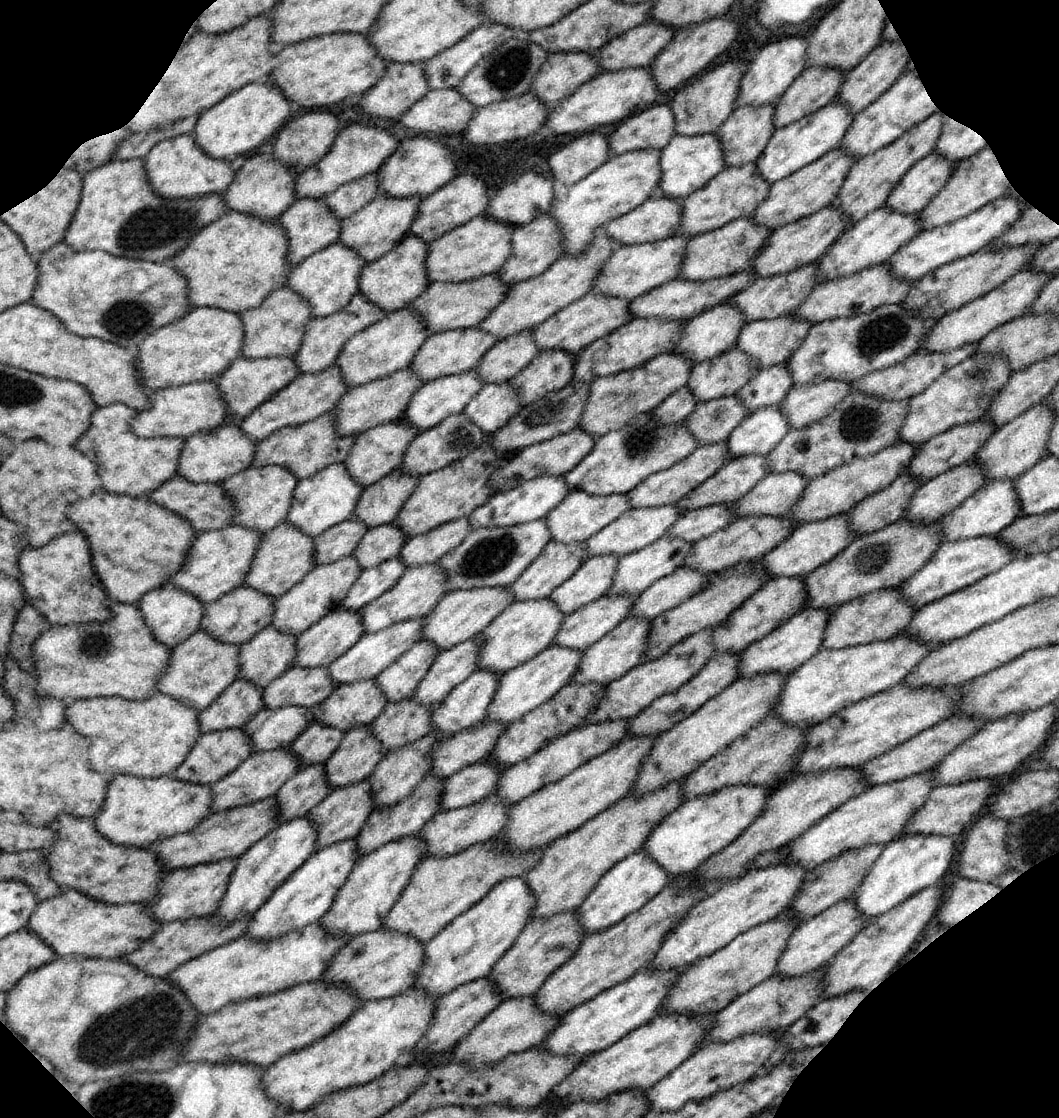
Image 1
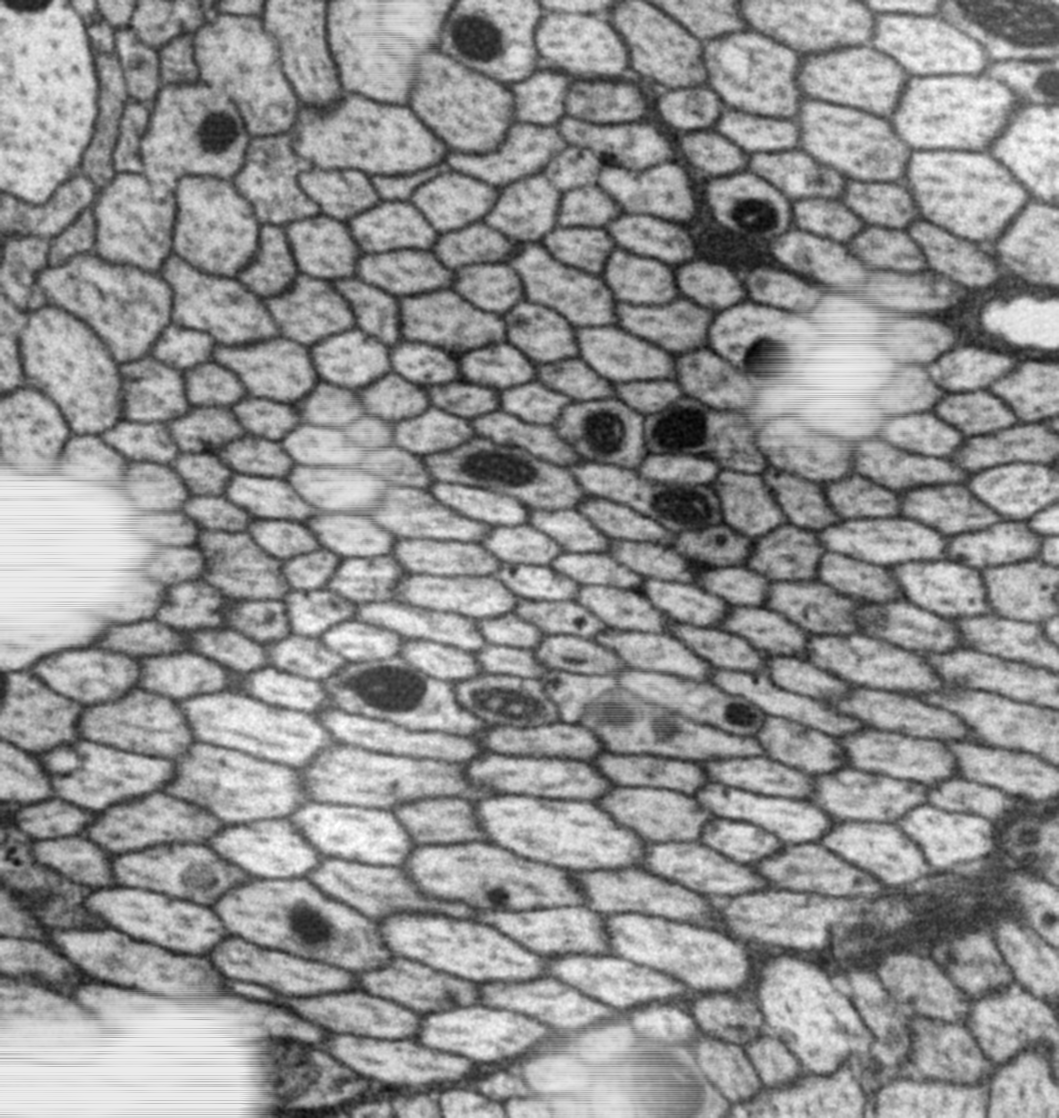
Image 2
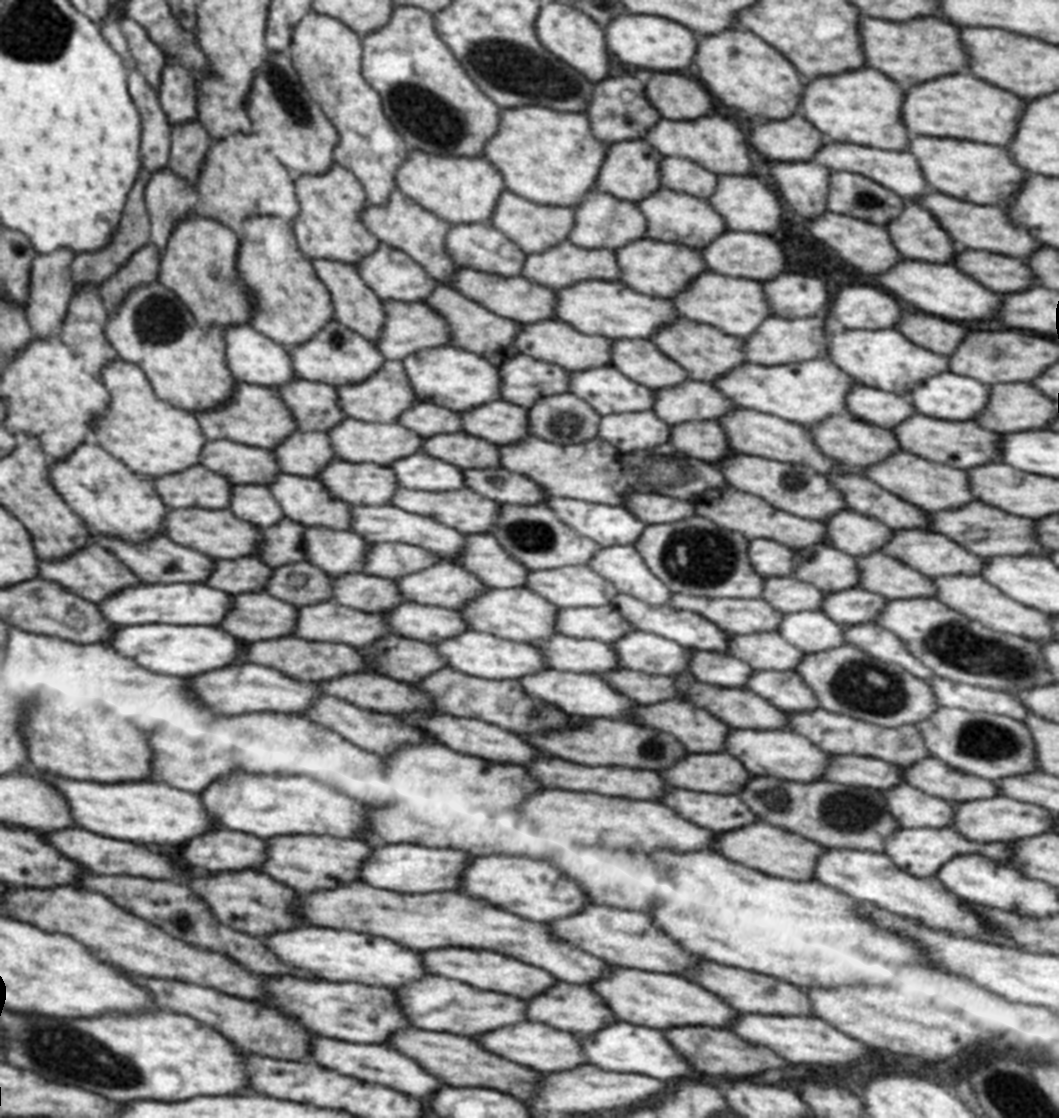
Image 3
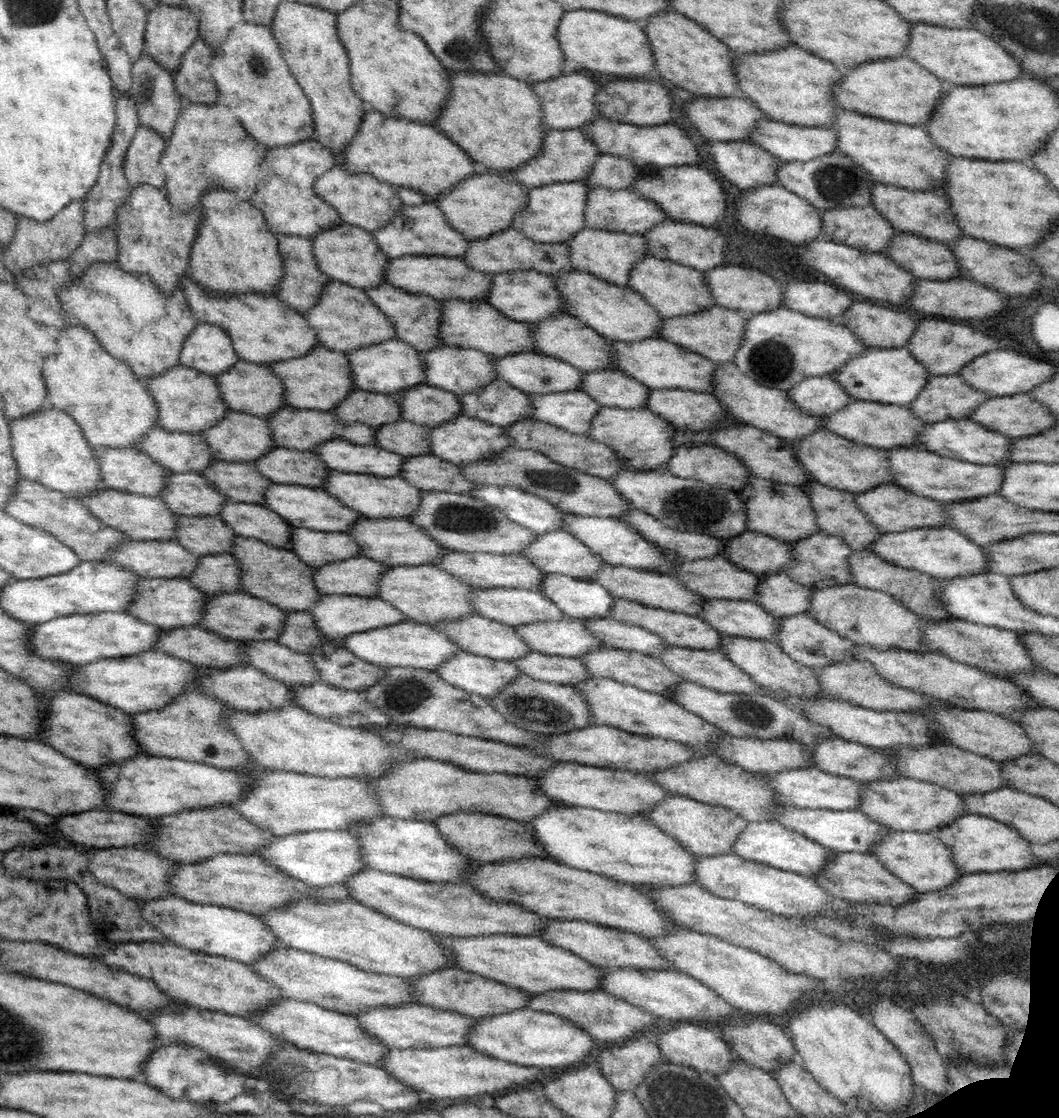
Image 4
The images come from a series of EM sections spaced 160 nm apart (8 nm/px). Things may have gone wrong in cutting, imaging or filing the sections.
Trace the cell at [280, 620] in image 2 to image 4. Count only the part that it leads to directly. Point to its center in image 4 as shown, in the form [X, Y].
[299, 633]

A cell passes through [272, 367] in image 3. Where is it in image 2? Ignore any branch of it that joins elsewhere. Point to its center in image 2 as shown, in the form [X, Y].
[178, 348]

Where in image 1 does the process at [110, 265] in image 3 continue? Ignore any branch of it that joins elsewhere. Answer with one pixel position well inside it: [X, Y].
[2, 597]

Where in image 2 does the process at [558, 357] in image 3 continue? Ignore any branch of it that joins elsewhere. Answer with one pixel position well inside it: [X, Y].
[443, 319]

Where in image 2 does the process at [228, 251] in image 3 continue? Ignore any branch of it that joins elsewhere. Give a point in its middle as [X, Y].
[133, 228]

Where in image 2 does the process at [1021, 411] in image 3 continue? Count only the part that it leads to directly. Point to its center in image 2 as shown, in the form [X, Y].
[912, 390]

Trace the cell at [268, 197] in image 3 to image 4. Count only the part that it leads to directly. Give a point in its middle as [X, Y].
[209, 148]

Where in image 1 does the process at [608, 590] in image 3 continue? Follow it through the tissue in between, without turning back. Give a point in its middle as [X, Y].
[558, 562]

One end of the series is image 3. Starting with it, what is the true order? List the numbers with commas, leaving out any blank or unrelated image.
3, 1, 4, 2

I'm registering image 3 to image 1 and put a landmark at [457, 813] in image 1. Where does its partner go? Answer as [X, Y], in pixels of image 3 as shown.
[296, 689]

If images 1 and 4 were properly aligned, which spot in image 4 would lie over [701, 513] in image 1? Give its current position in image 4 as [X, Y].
[685, 645]

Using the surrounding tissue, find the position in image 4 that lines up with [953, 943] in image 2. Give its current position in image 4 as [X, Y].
[953, 943]

